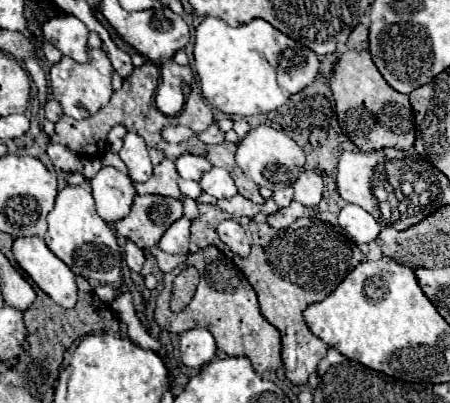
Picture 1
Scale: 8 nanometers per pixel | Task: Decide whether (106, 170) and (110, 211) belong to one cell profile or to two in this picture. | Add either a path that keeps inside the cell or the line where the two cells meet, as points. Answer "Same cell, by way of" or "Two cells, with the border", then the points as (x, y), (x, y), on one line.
Same cell, by way of (103, 192)

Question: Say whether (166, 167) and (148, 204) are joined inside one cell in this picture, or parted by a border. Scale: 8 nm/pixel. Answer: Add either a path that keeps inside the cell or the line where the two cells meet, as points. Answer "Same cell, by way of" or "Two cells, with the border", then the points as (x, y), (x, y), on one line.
Two cells, with the border (138, 194), (142, 196), (163, 195), (163, 197), (182, 199)

